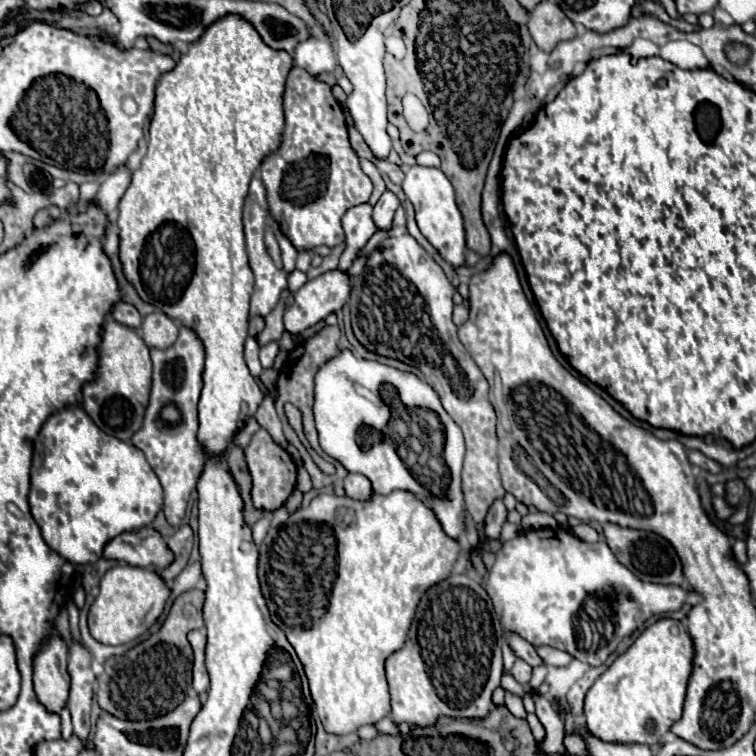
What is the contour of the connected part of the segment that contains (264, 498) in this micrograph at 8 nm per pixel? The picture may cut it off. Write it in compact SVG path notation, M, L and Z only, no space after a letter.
M258 430L252 436L252 442L244 448L244 454L254 484L252 488L254 506L260 510L278 510L286 502L286 498L294 492L296 486L296 464L292 462L290 454L284 448L280 448L266 430Z

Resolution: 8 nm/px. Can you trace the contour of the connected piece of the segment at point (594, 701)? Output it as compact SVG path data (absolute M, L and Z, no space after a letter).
M658 620L656 624L648 626L636 638L636 642L624 654L620 654L602 676L596 678L596 682L588 690L584 698L584 716L588 732L600 738L602 742L646 744L646 746L658 744L660 738L672 728L672 724L682 716L682 704L690 672L692 672L692 644L688 644L688 632L684 630L682 622Z

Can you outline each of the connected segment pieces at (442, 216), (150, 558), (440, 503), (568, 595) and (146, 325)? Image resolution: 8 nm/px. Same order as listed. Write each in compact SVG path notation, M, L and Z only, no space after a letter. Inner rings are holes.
M412 166L408 168L402 190L408 196L408 200L416 208L416 222L420 232L428 238L428 242L438 250L438 254L452 266L458 268L464 264L464 252L466 252L466 236L464 236L464 220L458 210L454 188L450 180L442 174L438 168L420 168Z
M144 526L136 532L124 532L116 536L104 548L104 558L124 560L132 566L144 568L168 568L174 562L174 554L166 544L166 538L152 526Z
M338 350L336 356L326 360L314 376L314 420L316 420L318 442L320 442L322 450L328 456L332 456L334 460L338 460L348 472L364 474L372 482L372 490L378 494L390 494L394 490L414 492L436 512L436 516L448 536L458 538L462 534L464 512L466 512L464 494L462 494L462 480L460 480L462 462L464 462L464 438L462 438L462 430L448 416L448 412L442 408L438 394L432 390L432 386L428 382L420 380L412 372L404 372L404 370L380 364L376 360L358 358L350 350ZM386 382L392 384L394 388L398 388L398 396L404 406L422 406L422 408L434 410L440 416L440 420L446 428L444 430L446 466L452 476L448 490L444 494L432 496L430 490L426 490L420 482L416 482L416 478L410 474L410 470L404 466L404 462L396 454L396 448L392 442L378 442L378 444L372 444L368 450L362 450L362 446L358 444L358 430L362 424L380 432L380 430L386 430L386 426L392 418L390 406L380 396L380 386Z
M562 528L522 530L514 540L508 540L498 550L496 562L488 572L486 592L506 630L522 636L532 646L546 644L564 650L590 666L600 666L616 644L648 618L680 610L690 594L682 586L642 582L614 556L604 540L588 544ZM588 594L607 598L611 603L612 594L616 594L616 640L608 644L608 650L600 650L602 654L580 652L576 648L576 632L572 632L572 616L576 616L576 608L581 607Z
M152 312L142 322L142 338L150 348L170 348L178 338L178 324L164 312Z

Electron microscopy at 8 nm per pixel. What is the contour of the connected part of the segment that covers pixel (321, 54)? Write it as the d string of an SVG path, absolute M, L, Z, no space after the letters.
M312 38L296 46L294 64L298 64L310 74L322 74L322 72L332 72L338 66L338 58L330 42Z

